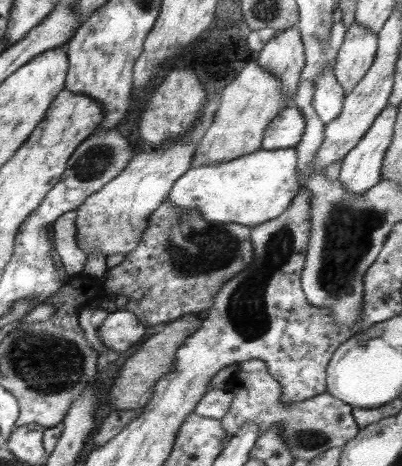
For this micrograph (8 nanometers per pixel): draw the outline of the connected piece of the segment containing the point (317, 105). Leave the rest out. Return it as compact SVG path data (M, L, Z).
M326 68L315 79L315 92L313 108L316 115L325 123L334 121L342 111L343 101L346 97L344 88L338 83L333 70Z

